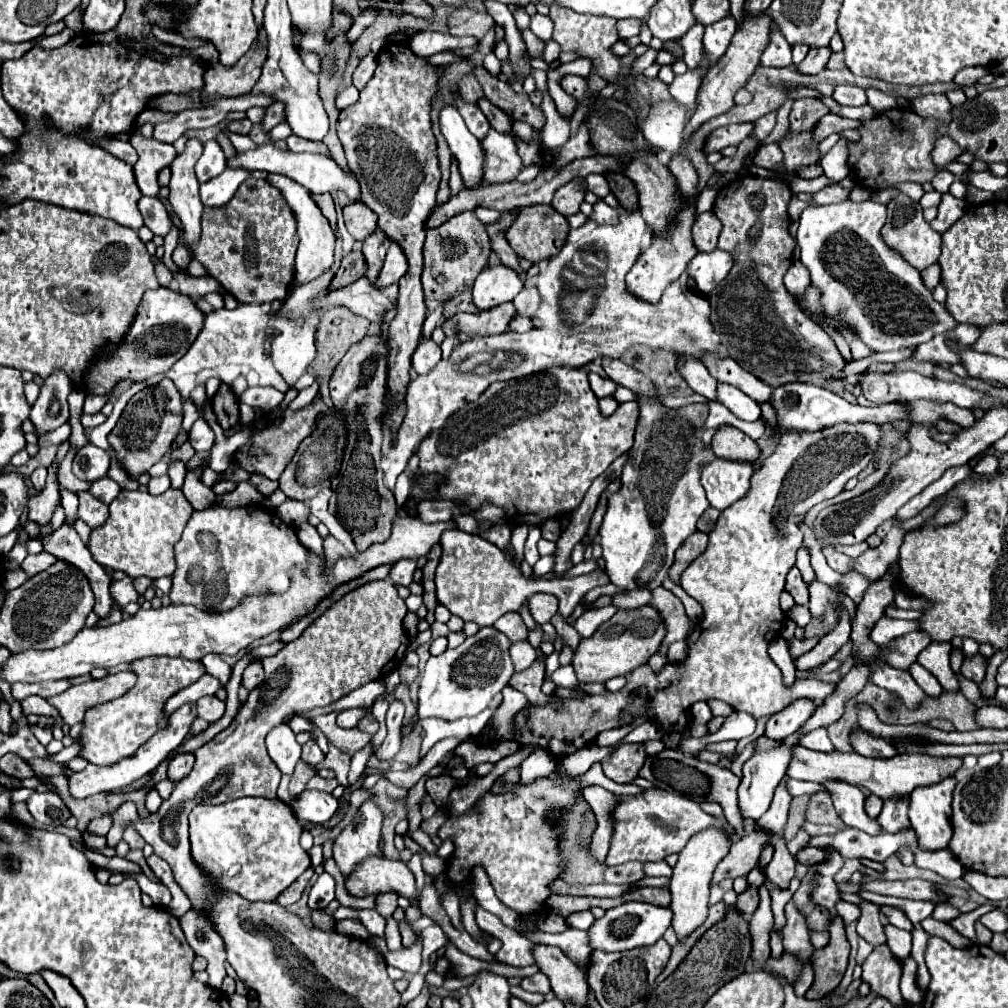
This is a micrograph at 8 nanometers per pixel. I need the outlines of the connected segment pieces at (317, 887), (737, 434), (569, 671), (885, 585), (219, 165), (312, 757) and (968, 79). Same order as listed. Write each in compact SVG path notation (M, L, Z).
M321 873L309 891L307 905L311 909L325 909L335 899L335 881L329 873Z
M721 425L715 431L711 449L717 457L725 457L725 459L741 459L753 463L759 457L759 449L755 441L733 425Z
M567 665L567 667L559 667L553 675L551 675L551 681L555 681L555 685L559 687L567 687L567 689L577 689L579 683L573 675L573 667Z
M889 569L883 575L883 579L875 581L865 591L861 603L857 605L853 631L851 631L851 639L855 641L853 655L857 655L857 659L865 659L865 655L873 655L873 651L877 651L877 645L869 639L869 633L873 629L873 623L879 621L885 615L885 609L893 603L895 593L889 589L891 581L895 581L895 577L891 575L891 569Z
M217 139L207 141L203 155L195 165L195 173L197 173L199 183L221 175L225 169L227 169L227 161L225 161L225 153L223 153L221 145L217 143Z
M309 739L305 745L303 745L303 761L307 761L309 765L317 765L325 759L325 753L319 749L317 741L315 739Z
M965 67L961 69L957 75L955 75L955 83L957 85L971 85L971 83L977 83L977 79L981 79L983 75L987 75L989 69L987 67Z

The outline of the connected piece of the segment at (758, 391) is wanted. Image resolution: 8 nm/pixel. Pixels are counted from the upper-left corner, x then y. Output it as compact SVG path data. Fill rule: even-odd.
M705 353L701 357L703 365L709 369L709 373L721 381L721 383L729 383L737 389L741 389L743 393L747 393L751 399L755 399L757 403L761 401L769 401L769 391L771 387L761 383L753 373L745 371L741 365L737 365L737 361L733 361L731 357L723 357L723 355L715 355L715 353Z

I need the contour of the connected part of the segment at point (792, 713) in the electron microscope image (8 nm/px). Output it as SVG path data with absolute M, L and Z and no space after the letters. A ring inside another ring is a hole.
M807 697L795 699L781 713L769 717L765 735L771 739L785 739L785 737L793 735L815 713L815 709L817 709L817 705L813 703L813 699L807 699Z

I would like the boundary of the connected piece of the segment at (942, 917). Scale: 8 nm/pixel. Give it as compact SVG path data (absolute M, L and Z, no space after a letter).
M937 903L937 907L935 907L935 911L933 911L933 917L935 919L939 919L939 921L951 921L951 919L955 919L959 915L959 909L957 907L953 907L951 903Z

